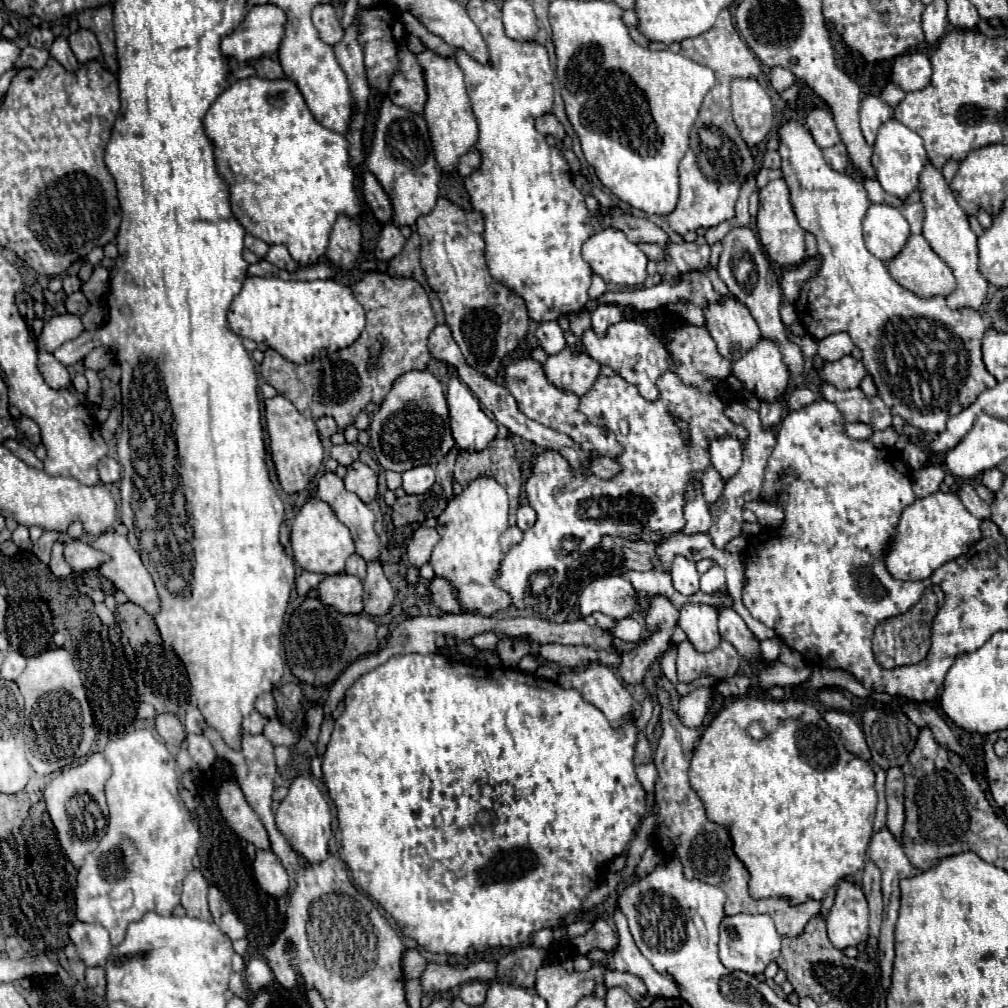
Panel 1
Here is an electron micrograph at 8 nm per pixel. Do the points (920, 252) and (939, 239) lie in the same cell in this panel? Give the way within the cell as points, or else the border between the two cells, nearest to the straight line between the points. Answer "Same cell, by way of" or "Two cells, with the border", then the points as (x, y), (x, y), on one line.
Two cells, with the border (921, 234), (928, 242), (928, 245), (934, 250), (934, 253), (952, 269), (954, 277), (956, 277), (956, 290), (946, 298)

